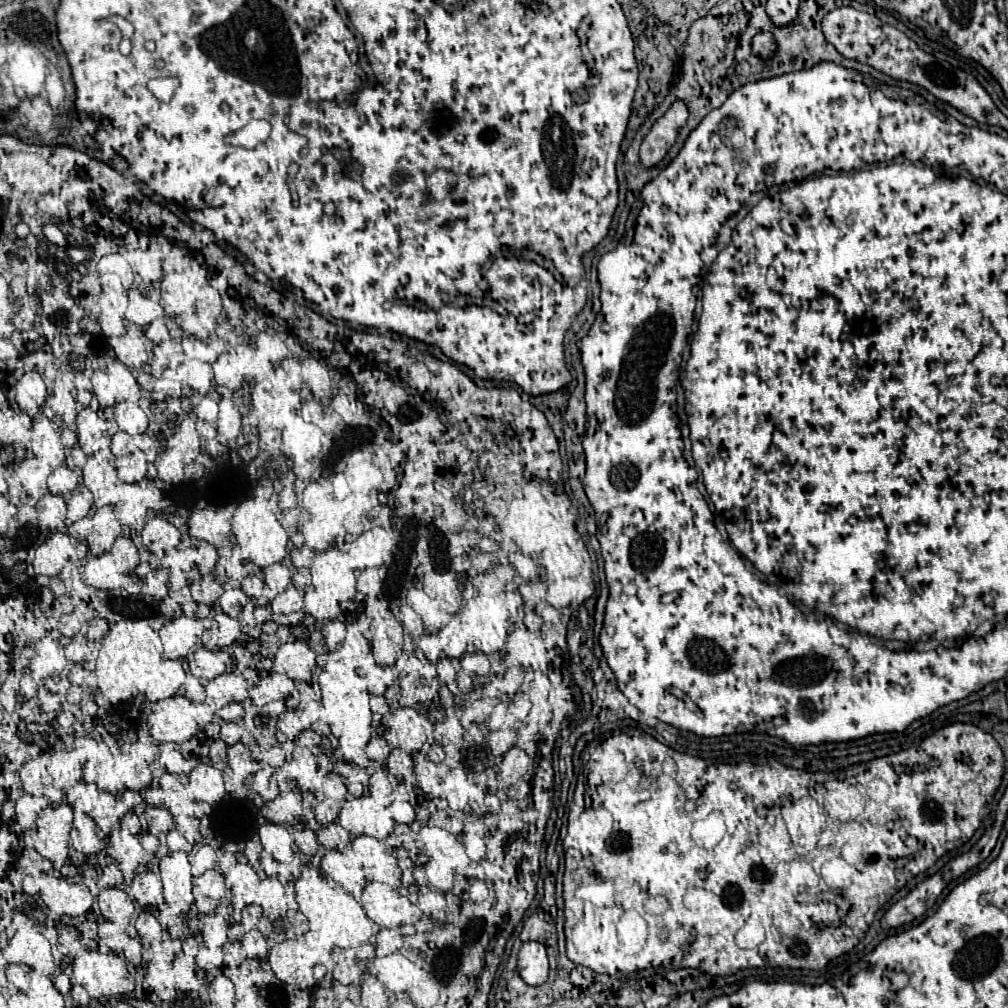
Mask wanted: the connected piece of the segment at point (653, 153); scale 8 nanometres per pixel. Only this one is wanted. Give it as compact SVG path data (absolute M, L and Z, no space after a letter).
M674 102L672 108L652 126L640 146L640 162L644 168L654 168L670 150L676 140L678 128L686 122L688 110L684 102Z

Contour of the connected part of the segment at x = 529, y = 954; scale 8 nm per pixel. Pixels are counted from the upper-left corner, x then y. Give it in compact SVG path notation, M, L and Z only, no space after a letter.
M524 942L518 954L518 972L530 986L544 984L548 978L548 956L540 942Z

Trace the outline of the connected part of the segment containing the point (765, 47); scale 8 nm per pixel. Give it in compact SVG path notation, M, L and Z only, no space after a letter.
M758 34L758 36L754 38L752 50L754 50L756 54L764 56L764 58L770 58L770 56L772 56L772 50L774 50L774 42L772 42L770 34Z

